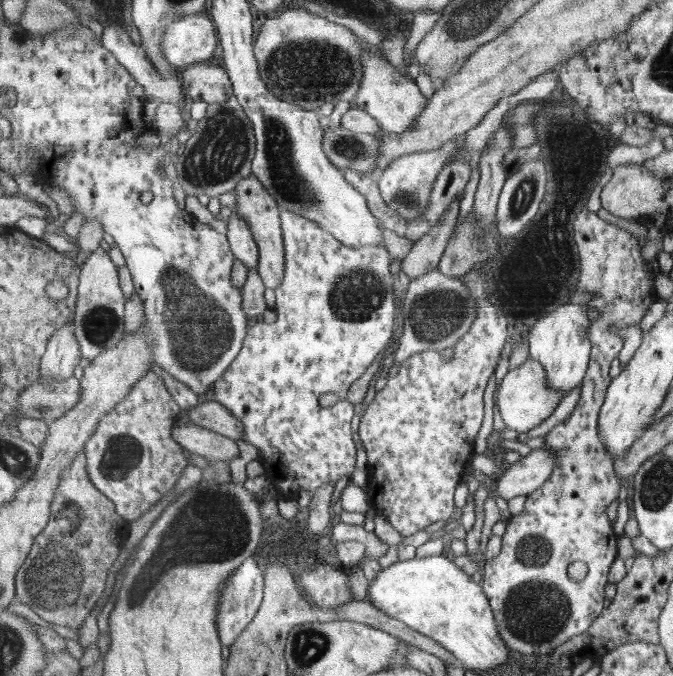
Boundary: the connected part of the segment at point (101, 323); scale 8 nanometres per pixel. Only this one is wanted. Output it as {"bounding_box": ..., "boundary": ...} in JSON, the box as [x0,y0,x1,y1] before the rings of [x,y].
{"bounding_box":[74,246,126,361],"boundary":[[[100,246],[85,262],[81,270],[78,303],[74,321],[75,336],[81,344],[83,357],[89,361],[97,358],[124,338],[126,330],[126,293],[120,284],[119,268],[113,264],[108,248]]]}

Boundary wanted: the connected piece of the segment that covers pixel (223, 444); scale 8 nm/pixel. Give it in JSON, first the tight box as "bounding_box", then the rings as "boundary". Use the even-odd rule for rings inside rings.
{"bounding_box":[173,422,241,462],"boundary":[[[180,422],[175,424],[173,437],[182,448],[186,449],[189,453],[194,453],[200,457],[206,458],[208,462],[235,460],[235,458],[241,454],[241,450],[239,450],[239,446],[237,446],[235,440],[227,436],[222,436],[217,432],[212,432],[210,429],[202,428],[191,422],[188,424],[182,424]]]}

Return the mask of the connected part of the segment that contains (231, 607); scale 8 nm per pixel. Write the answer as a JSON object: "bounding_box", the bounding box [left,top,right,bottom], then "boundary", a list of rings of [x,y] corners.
{"bounding_box":[218,558,266,648],"boundary":[[[255,558],[248,559],[239,569],[233,572],[233,576],[227,580],[227,584],[221,590],[219,598],[218,629],[223,646],[231,648],[235,641],[247,630],[247,625],[253,621],[264,600],[266,590],[266,572],[261,572]]]}

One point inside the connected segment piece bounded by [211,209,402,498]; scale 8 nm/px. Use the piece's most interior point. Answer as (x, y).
(336, 310)

